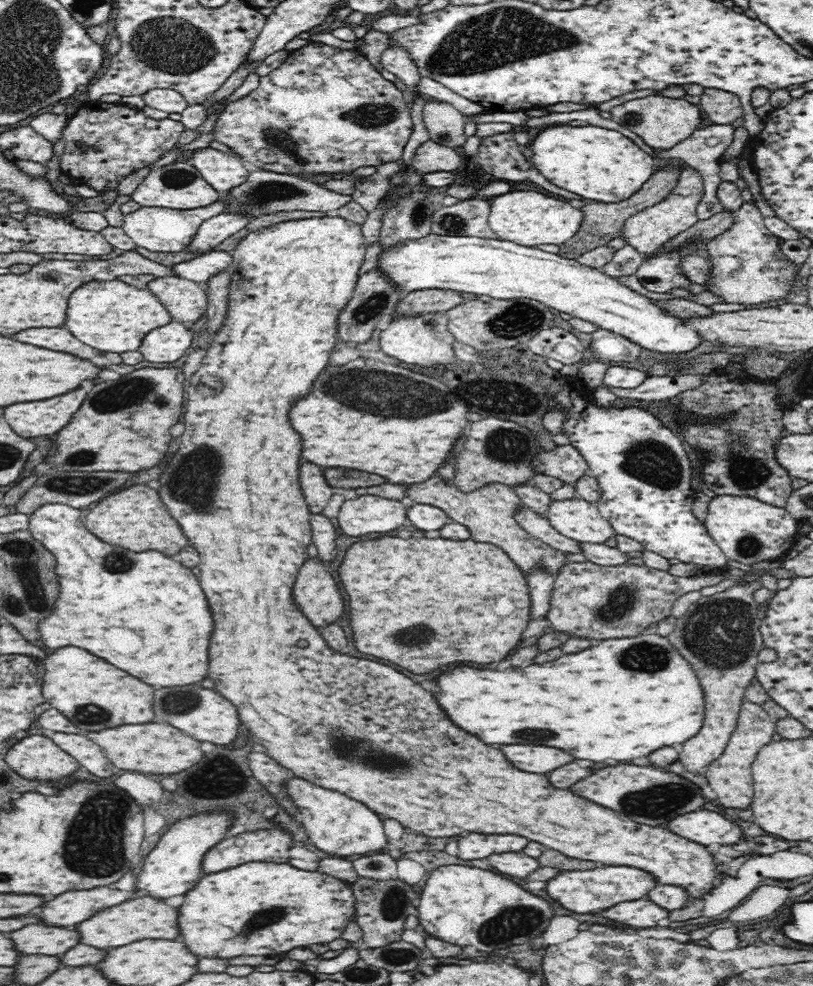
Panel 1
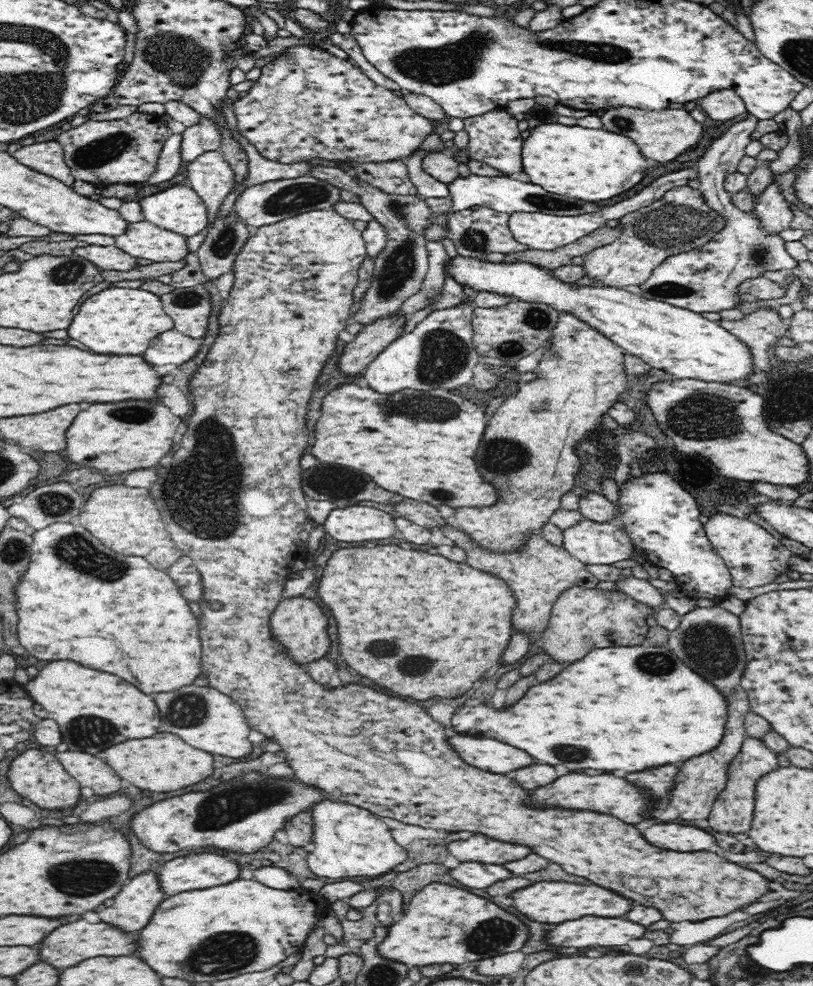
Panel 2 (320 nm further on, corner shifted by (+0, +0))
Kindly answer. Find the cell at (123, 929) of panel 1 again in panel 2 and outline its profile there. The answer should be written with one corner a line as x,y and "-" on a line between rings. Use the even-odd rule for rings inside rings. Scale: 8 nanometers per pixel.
76,917
66,924
56,927
39,945
39,960
51,964
54,968
65,969
76,966
79,962
98,956
128,956
136,951
136,938
130,940
130,934
106,924
105,922
90,923

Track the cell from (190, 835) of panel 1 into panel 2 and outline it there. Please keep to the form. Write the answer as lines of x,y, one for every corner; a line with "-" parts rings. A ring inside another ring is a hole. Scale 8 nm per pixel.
142,873
129,879
98,914
102,922
134,932
148,924
156,907
166,898
157,874

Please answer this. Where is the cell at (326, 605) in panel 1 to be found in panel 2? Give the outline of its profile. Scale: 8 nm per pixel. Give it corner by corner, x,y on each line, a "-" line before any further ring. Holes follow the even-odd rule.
294,596
282,599
282,602
272,611
270,626
272,626
272,636
296,664
306,665
318,658
324,658
330,648
330,638
326,632
328,618
324,616
322,608
316,602
312,602
312,599
294,598

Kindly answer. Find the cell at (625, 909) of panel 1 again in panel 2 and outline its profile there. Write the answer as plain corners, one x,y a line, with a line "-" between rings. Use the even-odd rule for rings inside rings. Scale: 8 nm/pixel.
583,916
576,920
570,920
558,924
556,928
552,926
550,932
546,934
546,944
554,946
572,946
572,948
608,948
608,946
624,946
634,940
642,938
646,926
636,924
631,920
626,920
623,916
618,918
602,918
600,916

